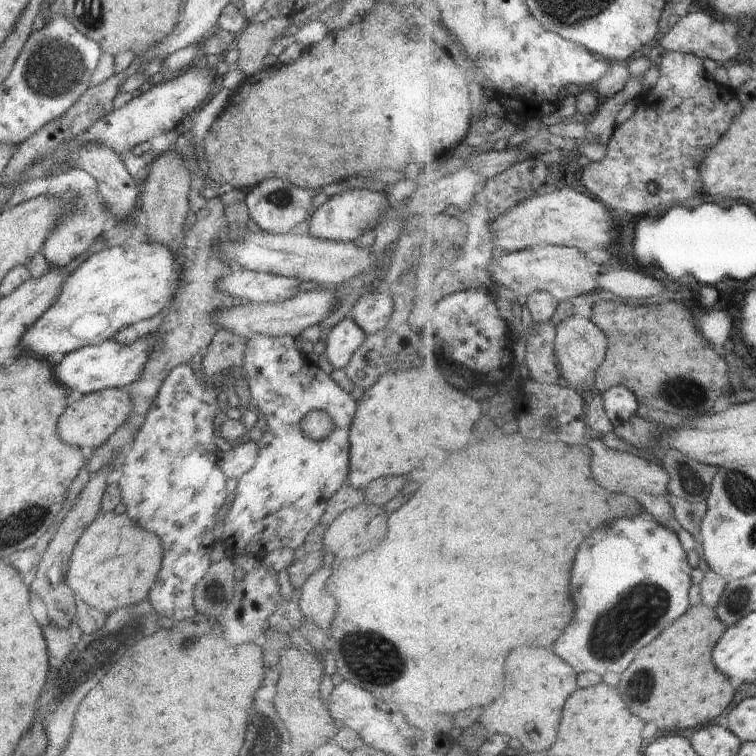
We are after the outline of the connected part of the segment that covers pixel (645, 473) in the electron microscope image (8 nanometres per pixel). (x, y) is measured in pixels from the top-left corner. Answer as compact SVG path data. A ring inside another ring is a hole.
M589 439L588 445L594 453L594 476L604 488L610 488L612 492L626 492L627 495L637 498L644 493L669 495L672 477L661 464L656 464L632 452L611 448L602 439Z

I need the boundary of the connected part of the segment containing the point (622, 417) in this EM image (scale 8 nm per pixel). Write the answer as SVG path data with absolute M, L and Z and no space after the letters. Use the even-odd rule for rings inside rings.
M618 385L604 393L607 413L616 427L628 422L642 406L639 398L626 386Z

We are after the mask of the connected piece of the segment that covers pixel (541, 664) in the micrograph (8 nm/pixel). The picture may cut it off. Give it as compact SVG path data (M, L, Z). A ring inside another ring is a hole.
M526 646L526 648L518 648L516 652L512 652L510 654L510 660L508 660L508 664L506 664L506 672L508 672L508 688L506 688L506 696L502 698L502 700L498 700L496 704L494 704L494 710L490 710L490 716L484 716L482 718L482 722L484 722L484 727L488 730L490 734L499 733L502 735L508 735L510 738L520 738L522 742L524 742L523 748L528 748L530 752L544 752L544 750L548 750L548 748L552 748L554 744L556 744L556 740L558 740L558 730L560 730L560 724L562 724L562 710L564 710L564 706L566 706L566 702L570 700L570 696L578 690L578 674L576 672L577 669L572 668L566 660L562 660L556 652L552 652L552 650L546 650L546 648L536 648L536 646ZM520 724L520 730L514 730L512 732L512 728L516 728ZM528 728L532 728L532 730L542 730L542 732L546 732L546 734L532 734L532 730L528 730ZM528 732L532 734L532 736L528 736Z

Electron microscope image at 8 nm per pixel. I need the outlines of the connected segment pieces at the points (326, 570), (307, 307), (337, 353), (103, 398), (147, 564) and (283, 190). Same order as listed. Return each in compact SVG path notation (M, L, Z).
M330 566L315 570L299 590L299 610L304 617L318 623L328 634L337 609L334 597L326 590L328 576L332 574Z
M330 287L327 290L313 290L305 293L298 293L294 298L282 301L281 303L249 303L240 301L234 302L230 309L223 307L213 313L215 323L230 332L243 336L245 339L261 334L273 337L290 335L296 338L304 328L319 324L328 316L334 308L337 299L335 292Z
M352 317L338 322L328 335L323 336L326 341L325 355L329 363L334 368L344 368L352 354L362 346L366 336Z
M111 388L88 393L63 412L62 418L58 420L58 432L64 442L88 453L104 444L116 429L128 420L128 415L132 411L133 400L126 389Z
M99 511L75 544L65 583L82 601L106 615L114 608L148 600L162 557L163 548L158 535L134 524L126 513Z
M270 177L246 191L246 206L249 218L252 218L266 233L281 235L299 230L305 219L309 217L312 198L317 191L303 189L278 177Z

